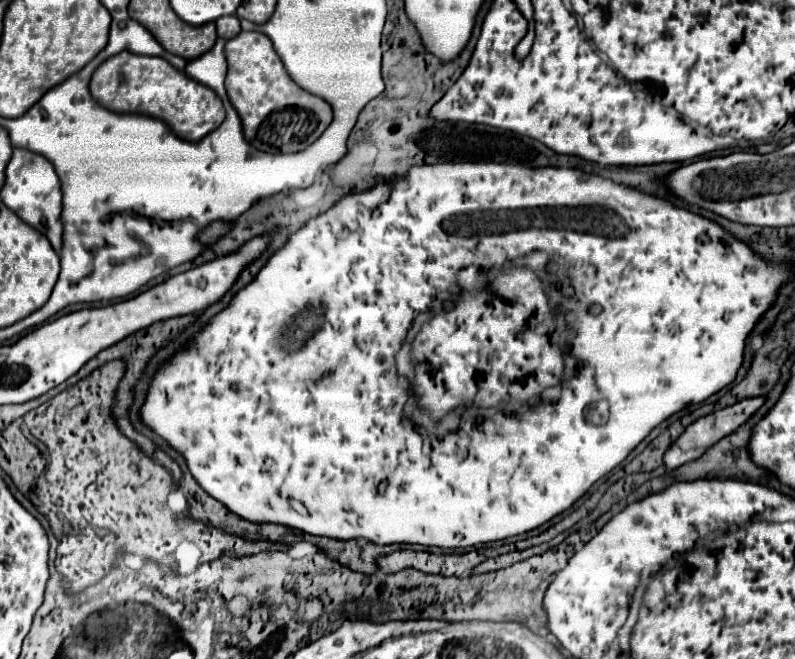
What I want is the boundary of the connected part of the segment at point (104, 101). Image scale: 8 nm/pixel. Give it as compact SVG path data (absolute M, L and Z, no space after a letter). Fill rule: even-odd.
M119 52L113 58L105 60L93 72L89 90L91 96L107 110L135 112L159 118L165 124L169 124L179 138L189 142L201 140L203 136L219 128L219 124L225 118L223 104L211 88L189 78L185 72L177 70L159 56L139 56L131 52Z

